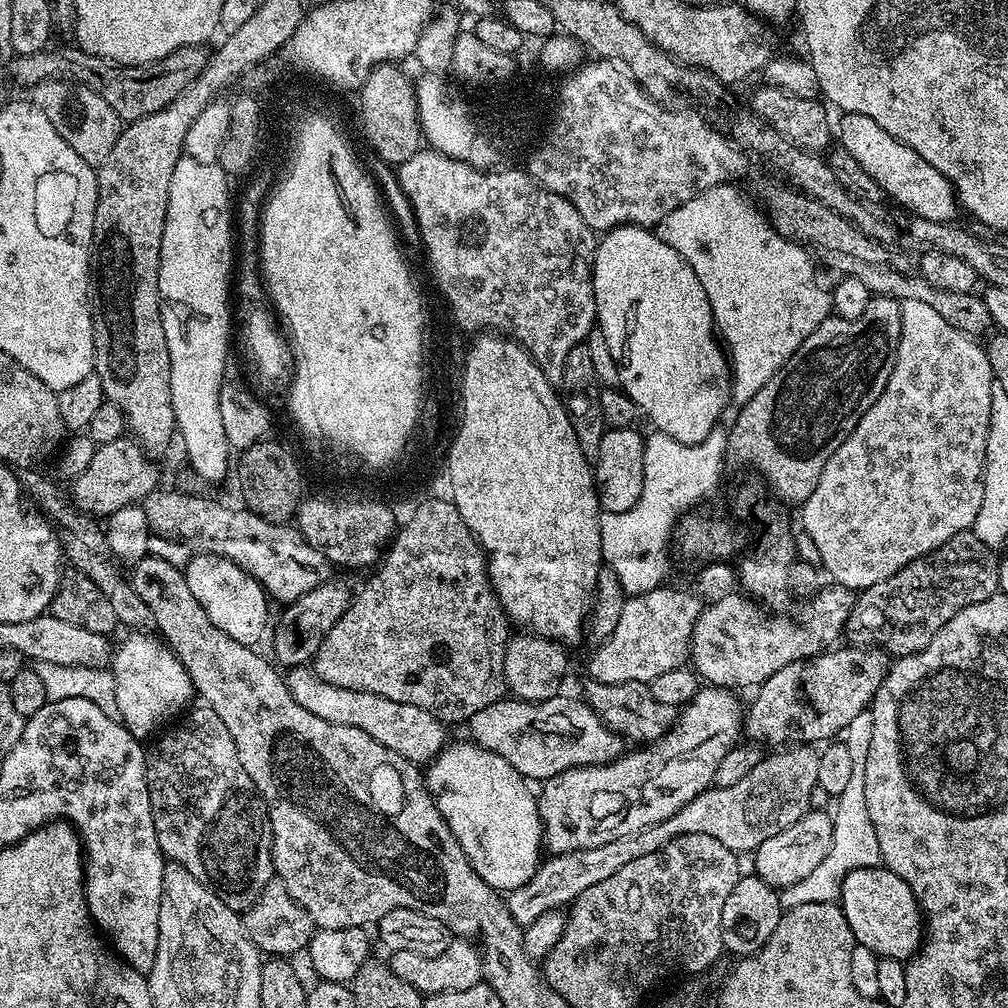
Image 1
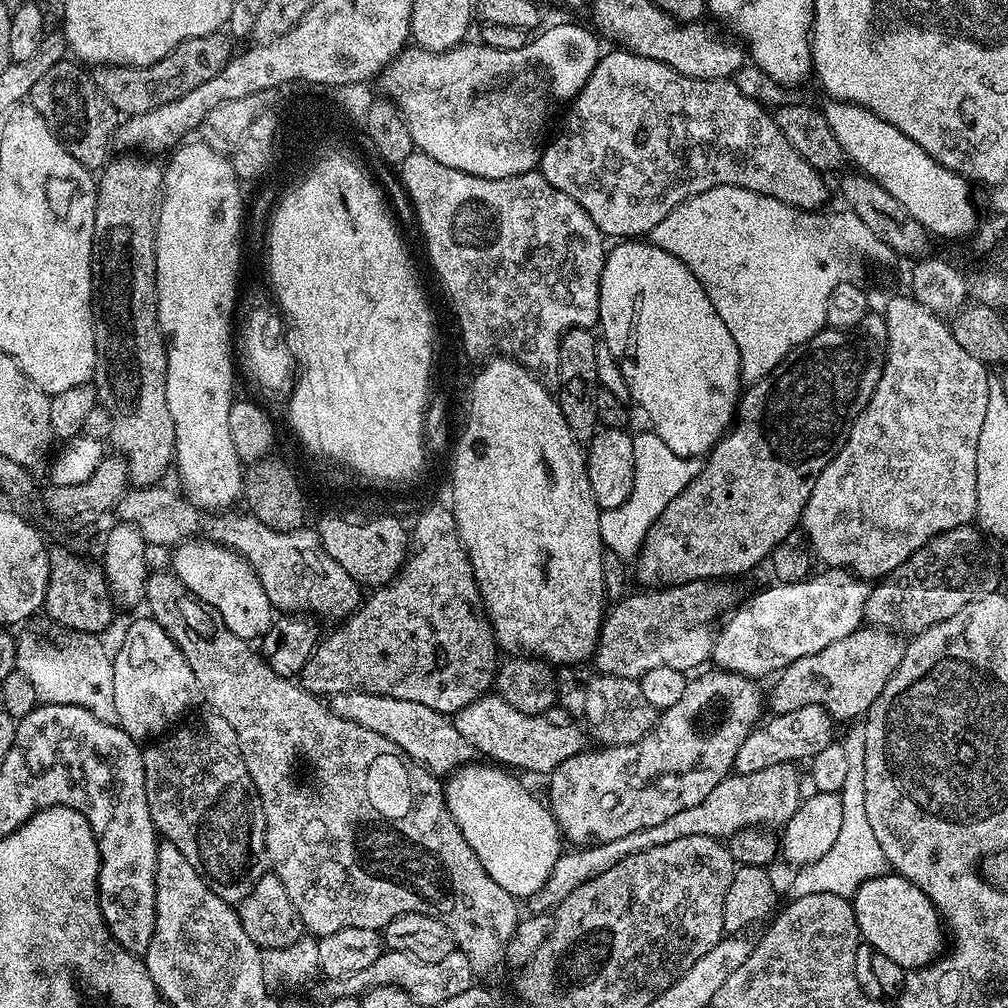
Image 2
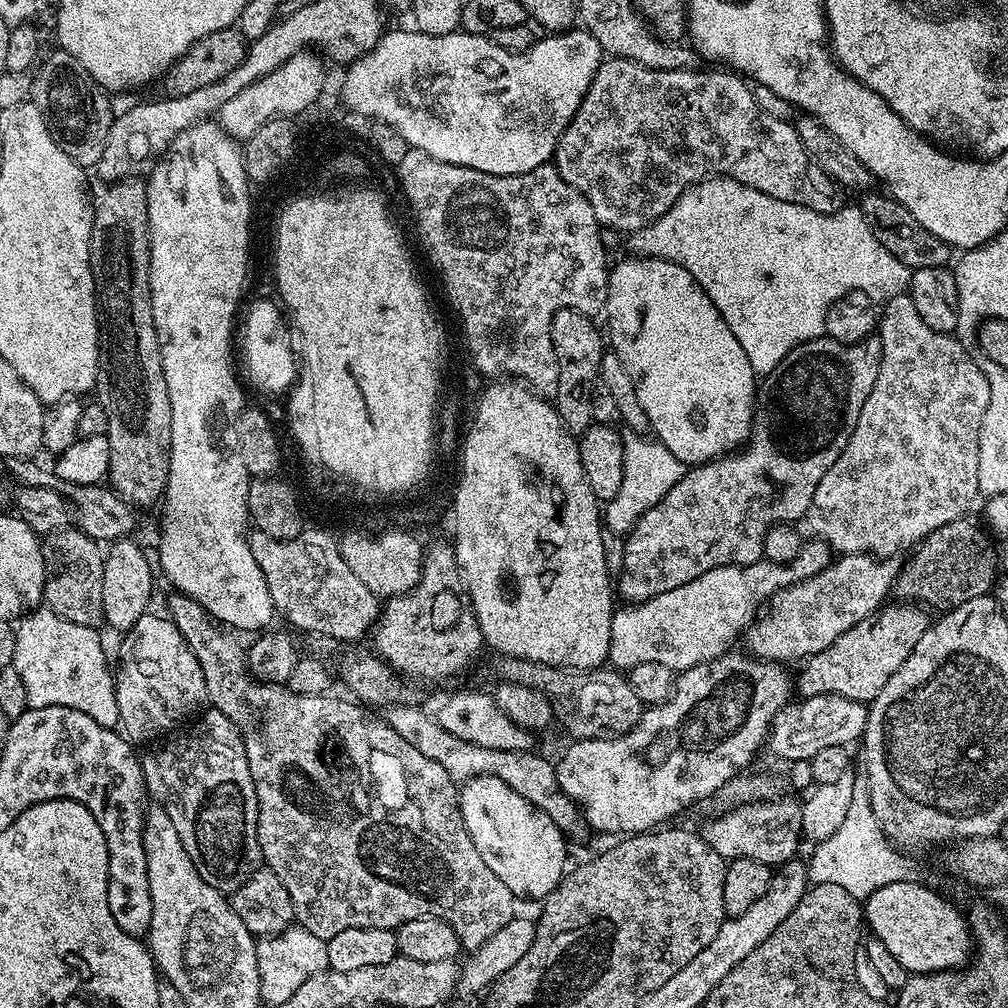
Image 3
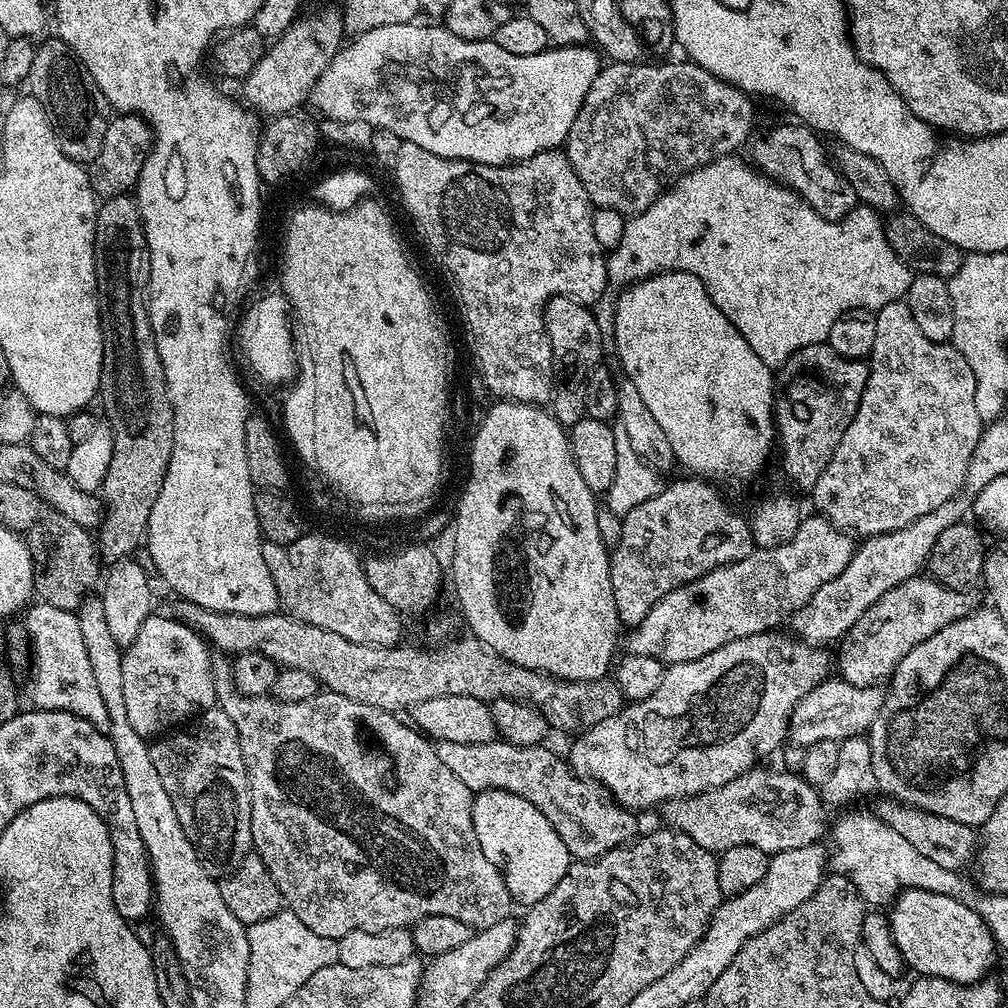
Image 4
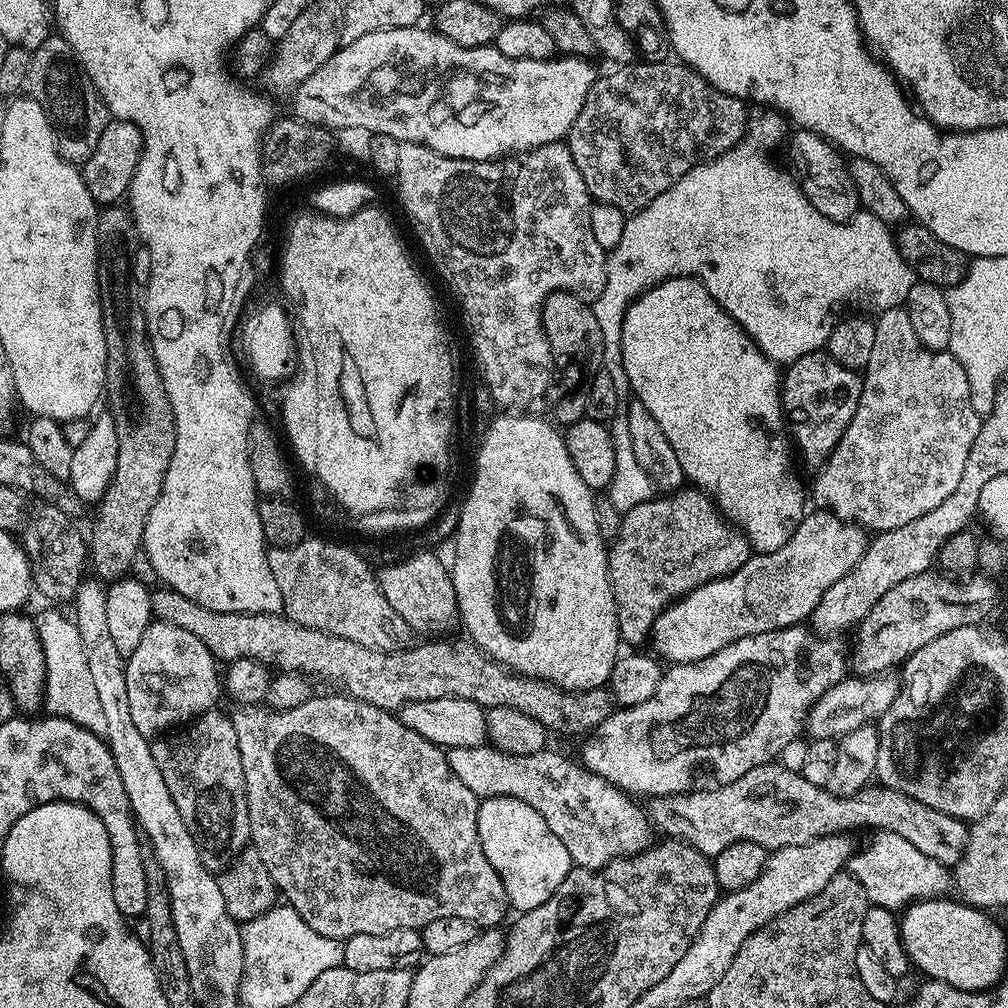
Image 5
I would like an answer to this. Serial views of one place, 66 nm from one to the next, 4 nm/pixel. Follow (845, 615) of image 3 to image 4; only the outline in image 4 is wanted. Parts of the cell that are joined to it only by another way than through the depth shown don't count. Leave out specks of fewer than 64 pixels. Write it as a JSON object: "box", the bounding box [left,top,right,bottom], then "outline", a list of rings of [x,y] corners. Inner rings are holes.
{"box":[791,498,964,644],"outline":[[[960,498],[949,500],[938,510],[894,532],[867,537],[850,558],[846,570],[842,570],[838,578],[830,578],[826,586],[818,586],[810,602],[791,617],[793,630],[812,644],[824,644],[827,640],[836,642],[843,638],[854,622],[858,622],[858,618],[862,618],[862,614],[866,614],[866,610],[870,610],[870,606],[886,594],[886,590],[894,590],[894,586],[906,582],[911,576],[921,575],[934,550],[934,542],[938,542],[938,534],[942,534],[948,526],[961,523],[963,516],[960,515],[964,512],[962,501]]]}

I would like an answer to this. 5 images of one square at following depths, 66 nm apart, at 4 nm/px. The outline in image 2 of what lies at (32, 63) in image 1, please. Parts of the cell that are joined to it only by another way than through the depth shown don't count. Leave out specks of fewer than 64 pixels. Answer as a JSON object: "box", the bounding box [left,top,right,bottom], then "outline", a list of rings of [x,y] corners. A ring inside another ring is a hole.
{"box":[93,31,234,117],"outline":[[[223,31],[199,35],[198,38],[180,42],[166,58],[148,67],[99,65],[93,69],[93,80],[102,90],[103,96],[115,106],[117,113],[125,117],[149,113],[158,106],[168,105],[183,95],[190,94],[190,91],[196,90],[220,73],[234,52],[229,41],[231,42],[229,35]]]}

